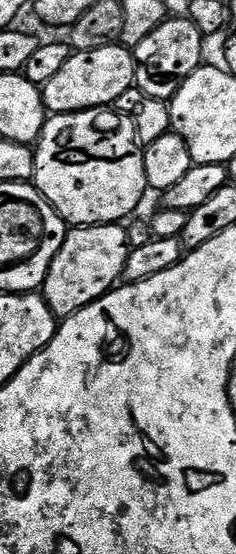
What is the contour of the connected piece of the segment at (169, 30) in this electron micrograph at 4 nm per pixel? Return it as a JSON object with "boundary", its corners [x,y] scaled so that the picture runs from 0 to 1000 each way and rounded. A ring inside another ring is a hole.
{"boundary":[[[797,29],[703,32],[686,47],[657,51],[657,58],[623,65],[623,72],[559,85],[564,106],[581,112],[576,161],[623,166],[623,173],[712,184],[742,173],[742,166],[758,166],[775,144],[792,144],[809,130],[860,117],[852,76],[860,63]]]}

